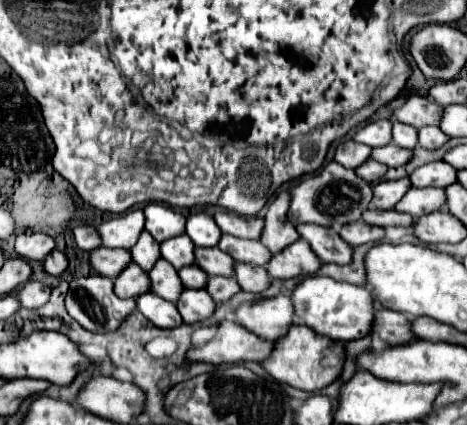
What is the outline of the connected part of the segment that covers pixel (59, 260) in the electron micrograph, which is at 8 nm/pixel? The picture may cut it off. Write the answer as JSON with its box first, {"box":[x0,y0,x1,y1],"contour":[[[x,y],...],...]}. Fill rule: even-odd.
{"box":[44,250,68,276],"contour":[[[52,250],[48,254],[48,258],[44,260],[44,268],[52,276],[62,276],[66,272],[66,268],[68,268],[68,258],[60,250]]]}

